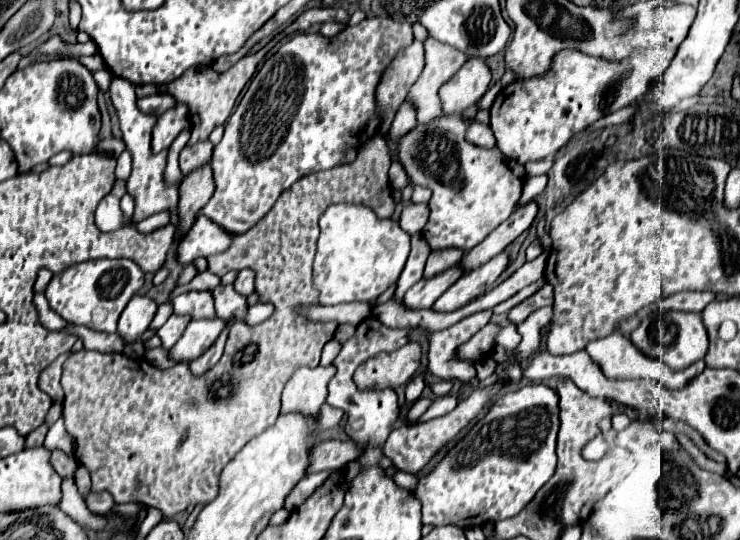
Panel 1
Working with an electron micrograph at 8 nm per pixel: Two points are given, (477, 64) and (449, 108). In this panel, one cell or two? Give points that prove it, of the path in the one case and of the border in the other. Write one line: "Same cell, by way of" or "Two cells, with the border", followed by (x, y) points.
Same cell, by way of (461, 89)

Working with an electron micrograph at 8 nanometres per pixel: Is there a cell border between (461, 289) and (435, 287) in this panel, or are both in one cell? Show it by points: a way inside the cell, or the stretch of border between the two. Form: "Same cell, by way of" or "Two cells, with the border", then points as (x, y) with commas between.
Two cells, with the border (432, 309), (434, 302), (456, 280), (461, 279), (464, 272)

